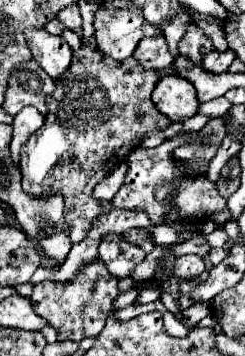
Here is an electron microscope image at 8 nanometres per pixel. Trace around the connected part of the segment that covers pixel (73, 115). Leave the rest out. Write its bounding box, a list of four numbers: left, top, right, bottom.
[19,43,171,243]

